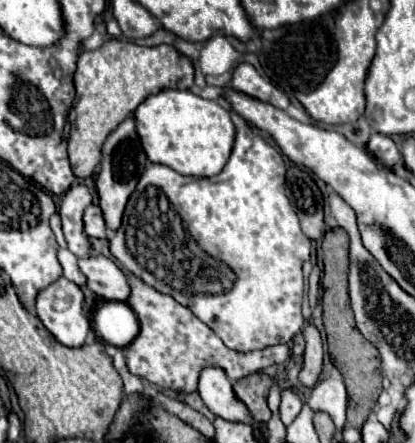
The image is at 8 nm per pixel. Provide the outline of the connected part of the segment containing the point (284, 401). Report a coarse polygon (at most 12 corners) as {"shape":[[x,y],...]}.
{"shape":[[281,392],[281,419],[291,425],[301,411],[301,397]]}

